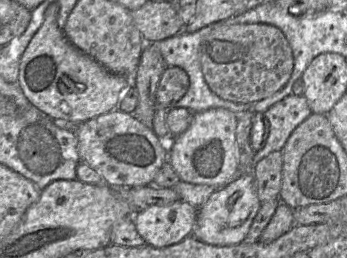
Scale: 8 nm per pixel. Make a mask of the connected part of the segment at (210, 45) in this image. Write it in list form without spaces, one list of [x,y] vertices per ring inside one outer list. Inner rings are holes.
[[[219,21],[204,38],[199,49],[199,60],[204,79],[216,95],[235,103],[255,104],[272,96],[289,81],[294,59],[292,49],[283,32],[269,24],[226,24]]]

